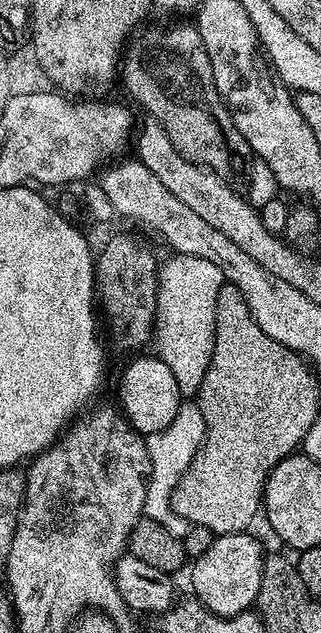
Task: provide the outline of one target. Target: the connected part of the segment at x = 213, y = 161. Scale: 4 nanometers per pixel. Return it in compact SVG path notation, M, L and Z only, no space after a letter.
M196 25L177 26L174 30L149 30L142 38L136 38L128 43L119 66L120 81L125 81L130 96L149 113L148 117L152 121L164 128L171 144L175 144L184 158L190 158L198 166L206 166L215 171L234 188L244 187L255 169L255 155L247 140L243 140L243 132L235 128L233 114L215 88L207 48Z

